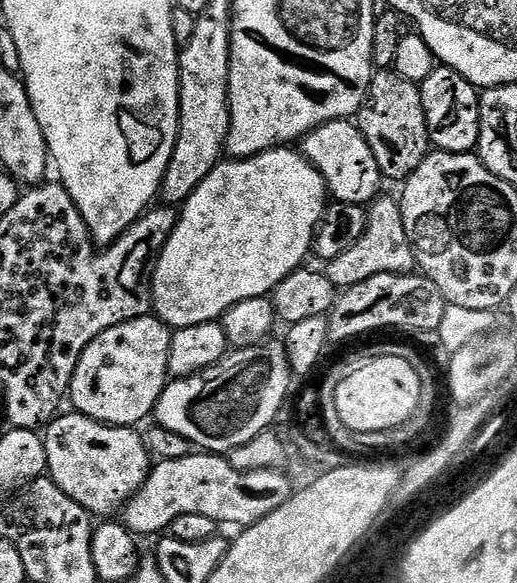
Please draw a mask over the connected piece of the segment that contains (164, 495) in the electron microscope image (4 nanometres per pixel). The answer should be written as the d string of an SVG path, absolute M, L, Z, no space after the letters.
M192 452L183 459L159 460L152 465L143 487L122 507L121 521L136 536L162 535L177 516L189 516L192 512L209 516L209 520L220 524L236 522L239 528L246 528L293 497L291 482L281 471L279 468L238 470L226 457L210 452Z

